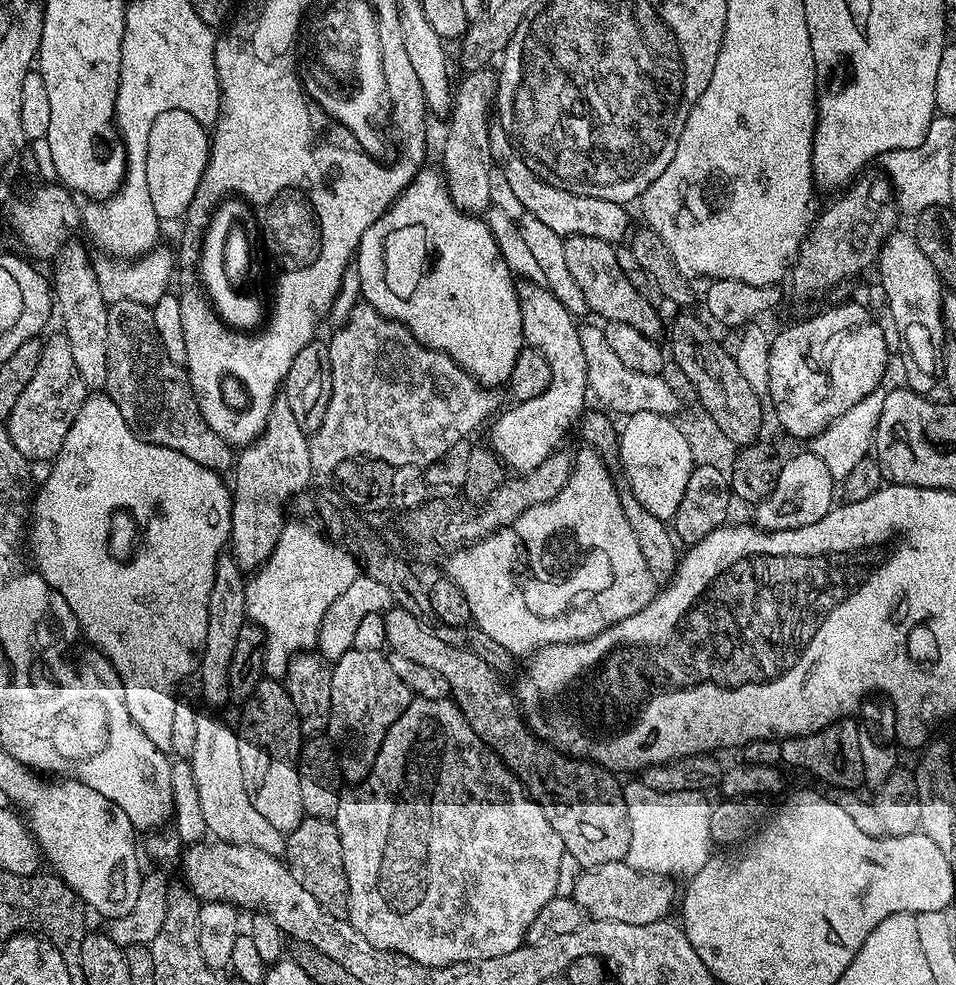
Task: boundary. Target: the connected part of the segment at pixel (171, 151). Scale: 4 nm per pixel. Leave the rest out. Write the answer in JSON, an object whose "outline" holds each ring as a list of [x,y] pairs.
{"outline":[[[167,112],[166,118],[160,116],[156,120],[160,126],[152,127],[152,138],[148,140],[147,188],[154,211],[162,222],[184,218],[208,165],[210,148],[202,143],[200,128],[193,126],[196,120],[190,122],[190,119],[192,116],[186,118],[184,112]]]}

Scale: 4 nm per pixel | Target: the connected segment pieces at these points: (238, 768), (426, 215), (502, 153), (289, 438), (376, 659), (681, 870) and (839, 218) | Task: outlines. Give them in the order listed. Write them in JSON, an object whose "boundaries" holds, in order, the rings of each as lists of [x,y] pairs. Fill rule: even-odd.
{"boundaries":[[[[212,716],[196,717],[194,746],[190,749],[190,763],[194,770],[194,783],[198,785],[198,802],[202,805],[202,818],[206,818],[208,832],[215,839],[228,844],[249,844],[271,856],[283,857],[285,833],[274,830],[250,802],[246,782],[242,782],[242,758],[238,754],[237,729]]],[[[439,167],[421,168],[415,178],[404,187],[400,197],[382,214],[382,218],[378,218],[378,222],[374,222],[374,226],[370,226],[366,234],[362,234],[360,246],[354,253],[354,272],[355,268],[357,274],[360,275],[360,292],[364,295],[361,296],[363,303],[374,306],[378,314],[406,326],[406,330],[410,330],[410,334],[414,334],[414,338],[426,347],[447,354],[458,367],[469,372],[485,388],[496,390],[499,389],[499,384],[500,387],[507,385],[510,370],[514,370],[514,361],[526,346],[522,334],[522,310],[518,306],[518,294],[516,293],[517,281],[512,271],[508,269],[508,263],[502,258],[494,234],[488,229],[488,220],[477,218],[473,213],[464,212],[457,207],[448,194],[448,183],[445,182],[443,171]]],[[[498,118],[489,120],[490,126],[490,158],[495,171],[506,177],[506,183],[512,188],[513,193],[522,202],[527,215],[538,218],[547,228],[554,230],[554,234],[562,237],[585,236],[586,238],[602,238],[606,243],[616,246],[620,240],[629,235],[628,208],[618,202],[610,202],[606,198],[590,198],[586,194],[574,194],[570,190],[562,190],[550,186],[530,166],[526,166],[524,155],[510,142],[510,134],[502,126]]],[[[283,394],[277,395],[275,402],[270,406],[270,414],[266,418],[263,434],[250,444],[239,449],[234,460],[236,472],[236,488],[232,492],[232,535],[230,537],[230,555],[238,562],[238,566],[245,573],[252,574],[260,565],[267,562],[274,546],[278,546],[278,538],[284,530],[284,503],[292,500],[308,483],[314,479],[312,463],[310,462],[309,433],[298,426],[294,413],[290,411],[290,402],[286,402]]],[[[347,652],[331,670],[332,709],[326,732],[336,745],[341,777],[356,786],[367,780],[390,726],[404,713],[414,694],[394,674],[388,656],[378,652]]],[[[633,782],[623,785],[622,795],[630,822],[626,863],[634,870],[669,878],[687,877],[697,872],[713,855],[710,834],[713,805],[708,804],[704,792],[659,792],[650,790],[650,786],[645,784]]],[[[872,170],[865,171],[843,193],[845,196],[837,204],[830,205],[825,212],[823,209],[813,220],[811,228],[804,235],[804,240],[800,243],[800,248],[796,251],[790,265],[790,281],[792,280],[792,288],[798,295],[816,296],[819,292],[824,292],[827,288],[832,288],[835,284],[858,275],[863,268],[868,268],[871,264],[873,267],[879,261],[882,246],[899,227],[900,211],[895,205],[892,185],[887,177],[880,174],[877,176],[872,173]]]]}

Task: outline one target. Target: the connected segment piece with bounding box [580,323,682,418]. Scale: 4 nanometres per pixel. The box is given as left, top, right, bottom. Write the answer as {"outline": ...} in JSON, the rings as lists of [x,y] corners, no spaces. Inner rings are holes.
{"outline":[[[599,323],[583,325],[580,328],[582,351],[586,353],[586,370],[588,371],[588,387],[593,397],[601,400],[603,407],[609,413],[620,418],[627,418],[645,412],[672,418],[681,411],[682,405],[678,392],[663,380],[662,376],[654,374],[638,374],[638,370],[630,370],[622,366],[614,350],[606,343],[606,334]]]}

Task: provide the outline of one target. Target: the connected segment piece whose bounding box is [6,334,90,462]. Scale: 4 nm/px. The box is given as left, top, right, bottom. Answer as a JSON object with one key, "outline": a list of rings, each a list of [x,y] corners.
{"outline":[[[63,334],[47,337],[42,348],[42,358],[38,361],[38,370],[34,370],[34,378],[30,378],[30,383],[26,390],[22,390],[14,410],[10,410],[6,417],[10,442],[18,446],[18,454],[30,462],[55,460],[62,450],[62,442],[66,442],[70,434],[70,426],[78,410],[82,410],[84,399],[89,395],[90,390],[82,382],[82,374],[78,374],[70,342]]]}

